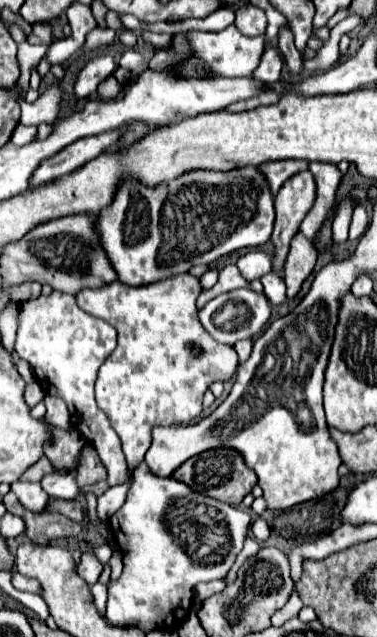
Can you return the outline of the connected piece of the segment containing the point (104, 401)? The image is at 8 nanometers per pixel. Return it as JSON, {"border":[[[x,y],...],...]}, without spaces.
{"border":[[[186,273],[146,287],[130,287],[116,281],[100,289],[82,289],[76,295],[82,311],[104,319],[118,331],[118,347],[106,357],[104,365],[100,367],[100,377],[96,379],[96,403],[108,417],[112,417],[112,427],[122,441],[130,467],[136,467],[144,459],[148,447],[152,445],[154,427],[190,423],[202,413],[202,395],[208,391],[210,383],[228,381],[236,373],[238,355],[234,347],[216,343],[210,339],[208,331],[200,327],[196,309],[196,297],[200,291],[200,281]]]}

